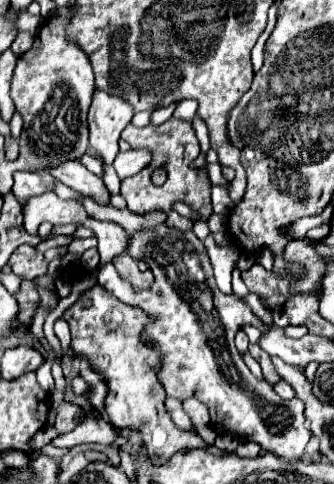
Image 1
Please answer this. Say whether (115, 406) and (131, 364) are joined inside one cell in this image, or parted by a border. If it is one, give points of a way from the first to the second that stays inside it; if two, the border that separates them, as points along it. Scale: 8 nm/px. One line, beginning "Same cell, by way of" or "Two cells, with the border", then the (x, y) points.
Same cell, by way of (126, 383)

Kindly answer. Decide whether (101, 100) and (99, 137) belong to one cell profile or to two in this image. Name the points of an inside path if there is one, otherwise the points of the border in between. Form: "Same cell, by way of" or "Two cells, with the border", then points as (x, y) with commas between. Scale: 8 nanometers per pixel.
Same cell, by way of (100, 136)

